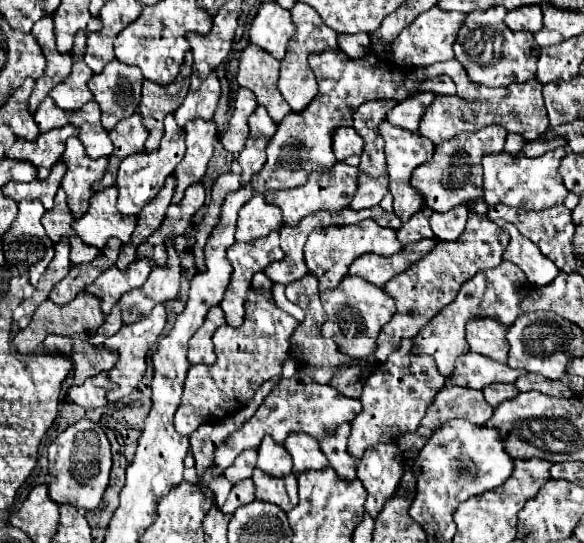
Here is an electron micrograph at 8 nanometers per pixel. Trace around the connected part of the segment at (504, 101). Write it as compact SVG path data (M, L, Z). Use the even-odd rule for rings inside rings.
M533 80L533 82L523 82L523 84L513 84L507 86L507 96L501 98L495 104L489 102L469 102L457 96L437 96L437 100L433 102L433 106L429 106L429 110L425 112L425 118L421 120L419 126L419 134L429 138L431 142L441 144L453 136L457 136L459 132L469 132L469 130L481 130L489 124L499 124L503 126L507 132L513 134L521 134L527 140L539 138L545 134L549 120L547 120L547 110L543 106L543 84Z

